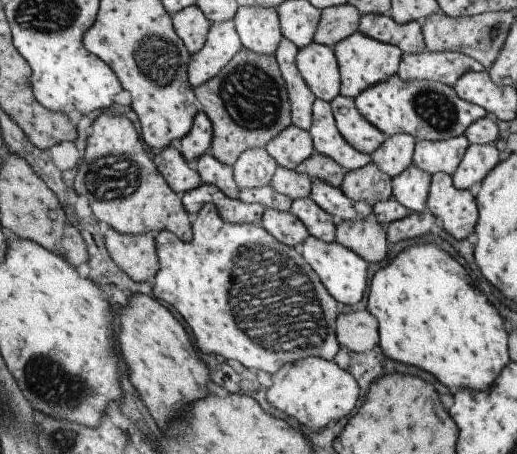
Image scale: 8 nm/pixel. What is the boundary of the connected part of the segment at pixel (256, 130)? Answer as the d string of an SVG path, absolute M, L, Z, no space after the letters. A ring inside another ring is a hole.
M242 48L218 74L214 75L214 78L203 82L200 86L193 87L193 91L198 107L207 114L213 126L210 153L222 164L233 166L240 153L248 148L265 148L275 134L291 125L289 94L274 55L256 54L254 51Z

